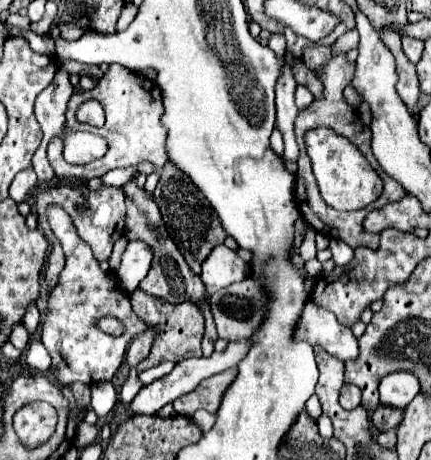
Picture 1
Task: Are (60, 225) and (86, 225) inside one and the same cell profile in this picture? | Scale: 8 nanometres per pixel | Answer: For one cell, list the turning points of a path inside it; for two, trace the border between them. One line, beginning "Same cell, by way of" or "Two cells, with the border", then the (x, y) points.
Two cells, with the border (64, 253), (59, 240), (49, 227), (46, 210), (50, 204), (59, 204), (65, 209), (71, 216), (81, 239), (90, 245), (93, 252)

